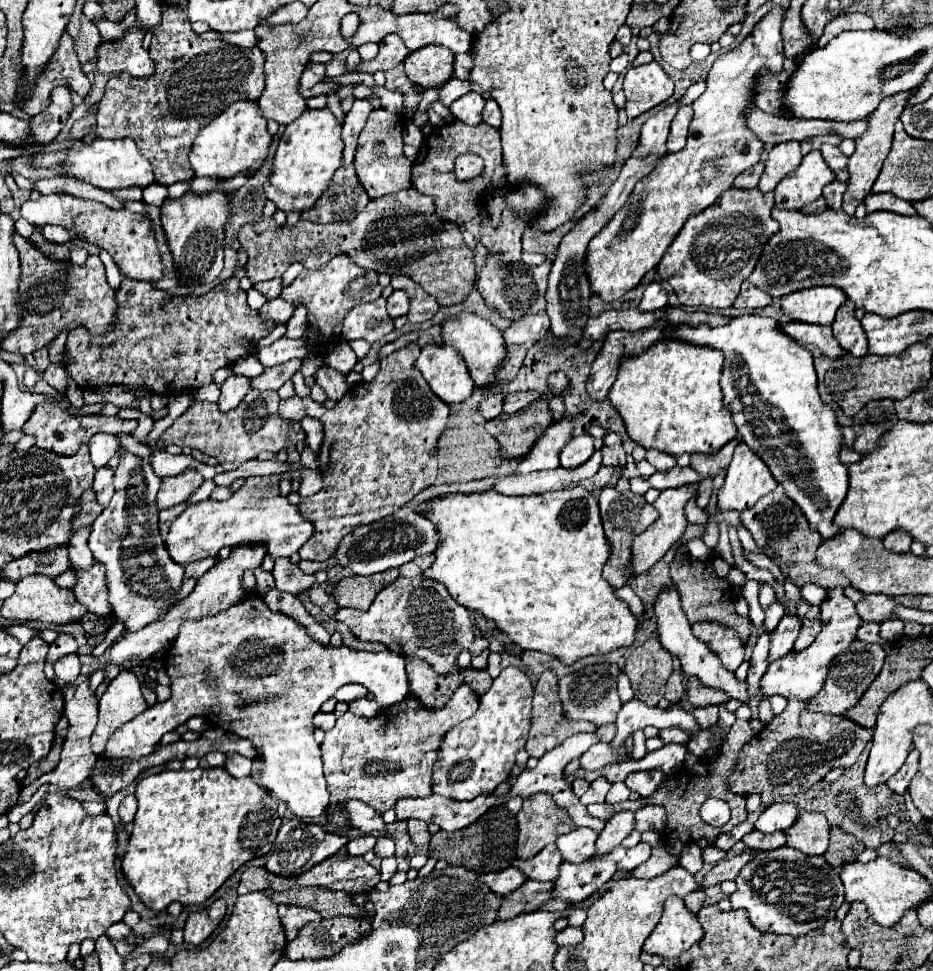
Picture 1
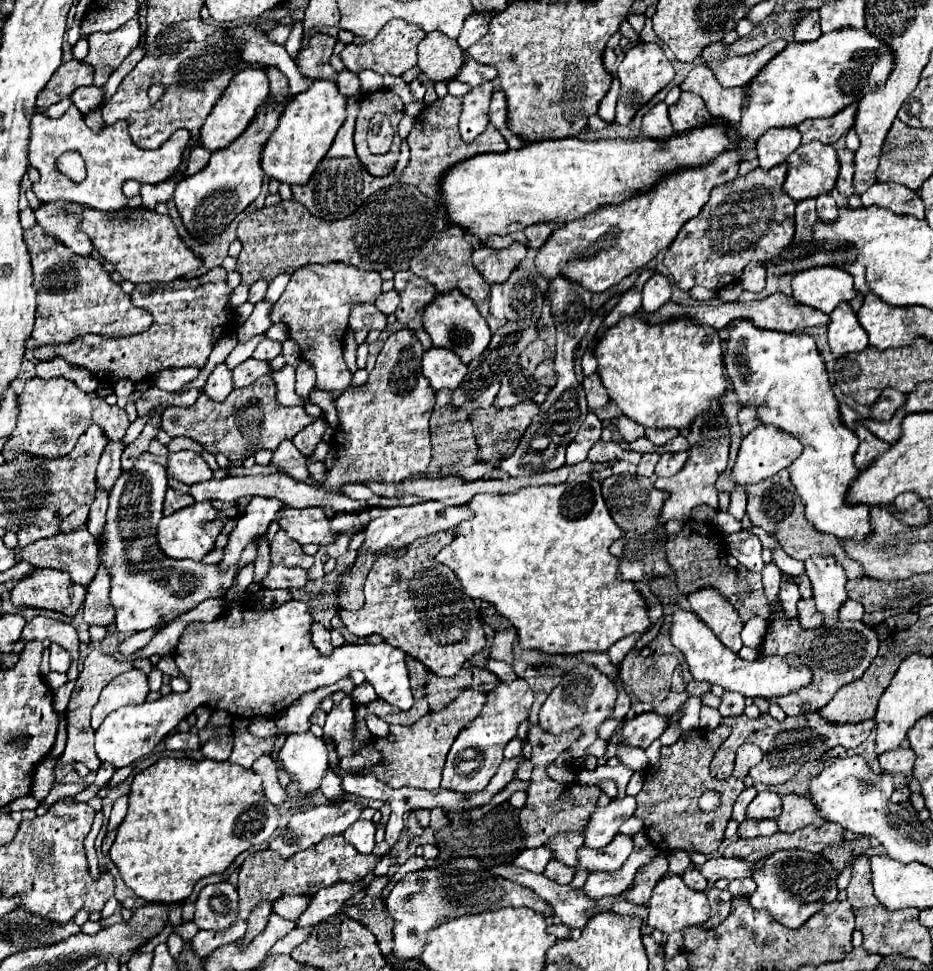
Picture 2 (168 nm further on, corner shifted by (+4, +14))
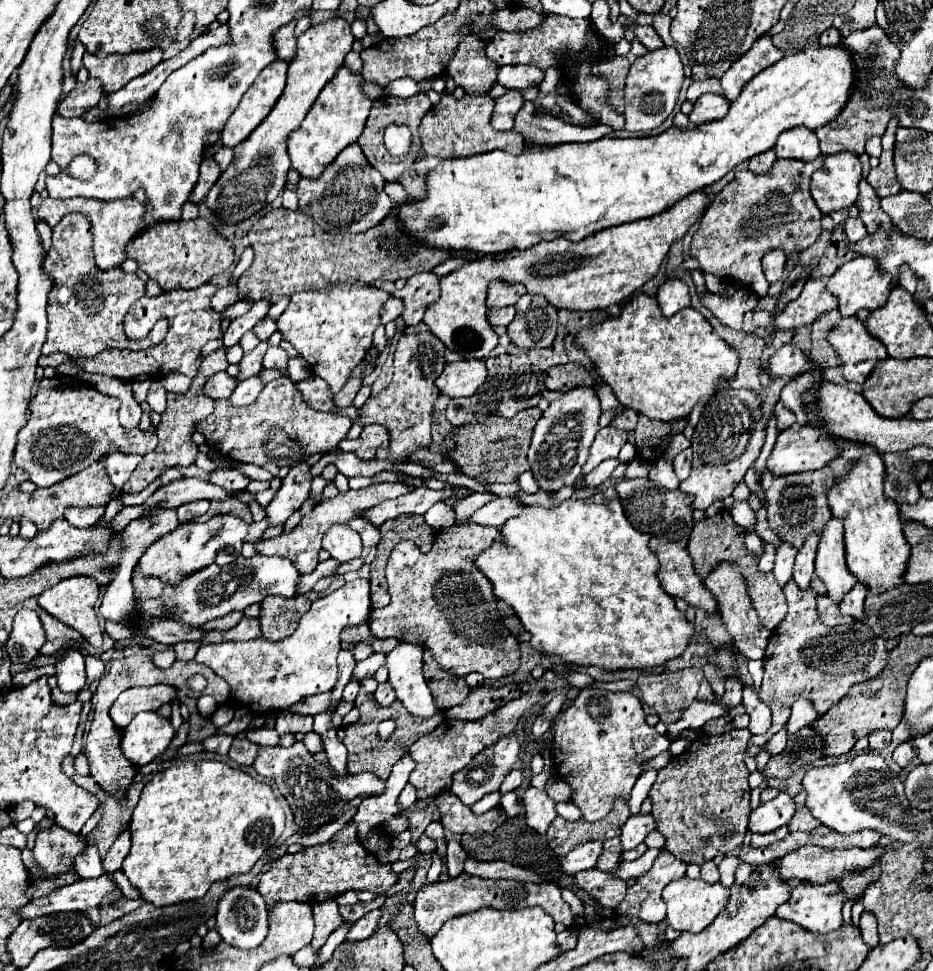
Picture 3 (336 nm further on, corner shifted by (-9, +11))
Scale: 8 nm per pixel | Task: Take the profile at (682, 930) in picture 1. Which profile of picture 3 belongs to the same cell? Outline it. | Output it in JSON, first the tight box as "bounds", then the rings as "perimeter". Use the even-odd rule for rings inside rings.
{"bounds":[662,879,730,933],"perimeter":[[[680,879],[674,883],[668,883],[666,889],[662,891],[662,897],[668,905],[668,913],[666,913],[666,921],[672,929],[676,931],[690,931],[690,933],[700,933],[702,929],[706,929],[726,907],[728,903],[728,895],[730,891],[726,887],[722,887],[720,883],[716,885],[708,885],[702,879]]]}

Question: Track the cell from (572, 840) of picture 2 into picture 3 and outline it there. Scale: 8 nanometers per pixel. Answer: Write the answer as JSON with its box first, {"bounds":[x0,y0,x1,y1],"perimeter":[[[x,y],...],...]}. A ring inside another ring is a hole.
{"bounds":[596,837,622,873],"perimeter":[[[618,837],[604,841],[604,849],[602,849],[602,855],[598,857],[596,869],[612,873],[620,863],[620,853],[622,853],[622,847],[620,847],[620,839]]]}

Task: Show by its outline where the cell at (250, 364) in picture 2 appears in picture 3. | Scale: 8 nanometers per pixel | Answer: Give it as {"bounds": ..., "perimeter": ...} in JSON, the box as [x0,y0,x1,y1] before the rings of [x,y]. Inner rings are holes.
{"bounds":[230,375,264,407],"perimeter":[[[254,375],[250,379],[244,379],[238,383],[238,387],[234,389],[234,393],[230,395],[230,403],[234,403],[236,407],[244,407],[244,405],[250,405],[256,401],[256,397],[260,395],[264,387],[264,381],[262,381],[262,375]]]}

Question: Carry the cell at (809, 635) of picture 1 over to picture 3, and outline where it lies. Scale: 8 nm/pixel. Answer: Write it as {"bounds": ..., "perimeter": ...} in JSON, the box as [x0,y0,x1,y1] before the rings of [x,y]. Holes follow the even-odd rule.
{"bounds":[816,595,850,627],"perimeter":[[[818,595],[816,597],[816,609],[818,609],[818,615],[820,615],[820,621],[828,627],[834,627],[834,625],[846,625],[850,623],[848,617],[844,617],[838,609],[838,605],[834,601],[830,601],[826,595]]]}

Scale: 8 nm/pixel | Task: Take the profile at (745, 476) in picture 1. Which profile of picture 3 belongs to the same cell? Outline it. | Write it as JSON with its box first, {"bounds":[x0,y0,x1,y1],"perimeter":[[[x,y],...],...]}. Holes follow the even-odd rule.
{"bounds":[768,425,838,475],"perimeter":[[[794,425],[780,431],[768,457],[768,471],[774,475],[790,475],[822,469],[838,455],[834,441],[808,425]]]}

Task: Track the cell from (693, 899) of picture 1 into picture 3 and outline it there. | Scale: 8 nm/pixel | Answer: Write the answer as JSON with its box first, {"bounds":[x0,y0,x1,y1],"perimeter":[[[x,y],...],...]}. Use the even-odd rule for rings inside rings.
{"bounds":[700,861,720,883],"perimeter":[[[708,861],[702,865],[702,875],[700,875],[706,883],[720,883],[720,875],[718,875],[718,867],[714,861]]]}

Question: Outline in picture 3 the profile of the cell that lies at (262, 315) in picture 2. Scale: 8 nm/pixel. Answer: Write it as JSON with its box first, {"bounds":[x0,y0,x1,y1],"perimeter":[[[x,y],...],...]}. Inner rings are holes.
{"bounds":[236,341,270,381],"perimeter":[[[262,341],[262,343],[258,343],[258,347],[254,351],[246,353],[242,357],[242,361],[240,361],[240,375],[236,377],[238,381],[240,379],[248,379],[248,377],[252,377],[252,375],[256,375],[256,373],[262,371],[262,357],[264,357],[264,353],[266,353],[268,347],[270,347],[270,343]]]}

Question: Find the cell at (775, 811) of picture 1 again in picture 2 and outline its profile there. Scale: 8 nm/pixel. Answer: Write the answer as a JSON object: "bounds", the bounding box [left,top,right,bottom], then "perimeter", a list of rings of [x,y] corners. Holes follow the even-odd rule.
{"bounds":[745,792,781,820],"perimeter":[[[759,792],[755,800],[747,806],[745,814],[753,820],[777,818],[781,814],[781,798],[775,792]]]}

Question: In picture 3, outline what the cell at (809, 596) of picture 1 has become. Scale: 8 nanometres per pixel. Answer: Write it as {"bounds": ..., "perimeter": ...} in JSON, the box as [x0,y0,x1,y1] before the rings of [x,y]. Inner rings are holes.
{"bounds":[730,501,756,531],"perimeter":[[[736,501],[734,507],[730,509],[730,515],[746,531],[750,531],[750,529],[756,531],[756,513],[750,509],[748,501]]]}

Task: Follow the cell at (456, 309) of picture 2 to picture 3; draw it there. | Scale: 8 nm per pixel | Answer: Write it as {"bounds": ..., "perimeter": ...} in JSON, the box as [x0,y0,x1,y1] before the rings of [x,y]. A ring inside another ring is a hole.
{"bounds":[424,189,712,359],"perimeter":[[[700,189],[658,215],[608,227],[576,243],[568,239],[552,239],[524,251],[510,251],[470,261],[462,269],[440,277],[442,295],[438,303],[432,303],[426,309],[424,323],[462,359],[486,359],[498,345],[498,335],[486,319],[486,291],[492,279],[522,277],[528,293],[544,295],[558,309],[594,311],[616,305],[658,273],[670,245],[688,233],[712,199],[712,193]]]}

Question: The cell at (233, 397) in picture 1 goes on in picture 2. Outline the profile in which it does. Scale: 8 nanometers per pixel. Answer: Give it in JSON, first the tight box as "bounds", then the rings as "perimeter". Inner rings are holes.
{"bounds":[201,364,233,402],"perimeter":[[[219,364],[219,366],[211,372],[211,376],[209,376],[209,380],[207,380],[207,384],[203,386],[201,392],[219,402],[219,400],[225,400],[231,390],[233,390],[231,370],[229,370],[225,364]]]}

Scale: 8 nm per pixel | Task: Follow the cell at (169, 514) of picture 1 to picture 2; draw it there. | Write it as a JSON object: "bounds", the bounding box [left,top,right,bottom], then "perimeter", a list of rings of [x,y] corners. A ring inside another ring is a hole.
{"bounds":[163,488,195,516],"perimeter":[[[169,488],[169,490],[167,490],[167,498],[165,498],[165,508],[163,508],[163,512],[165,512],[165,516],[169,516],[169,514],[181,510],[181,508],[191,506],[193,502],[195,502],[193,496],[189,496],[189,494],[181,494],[181,492]]]}

